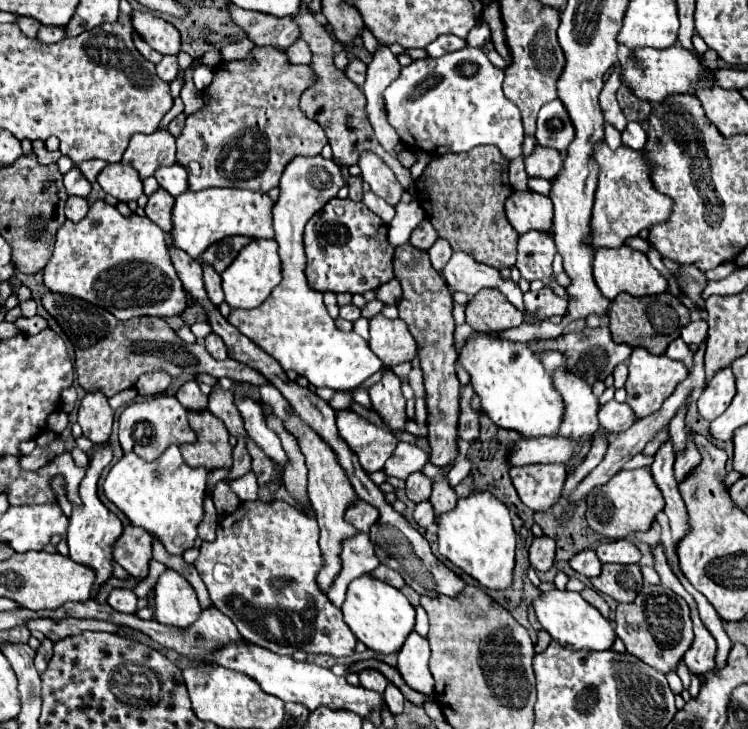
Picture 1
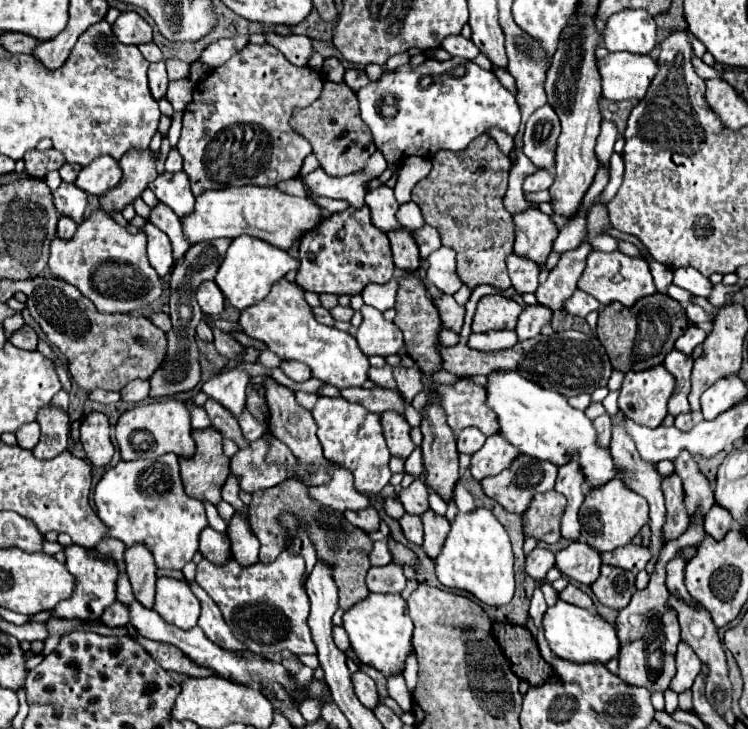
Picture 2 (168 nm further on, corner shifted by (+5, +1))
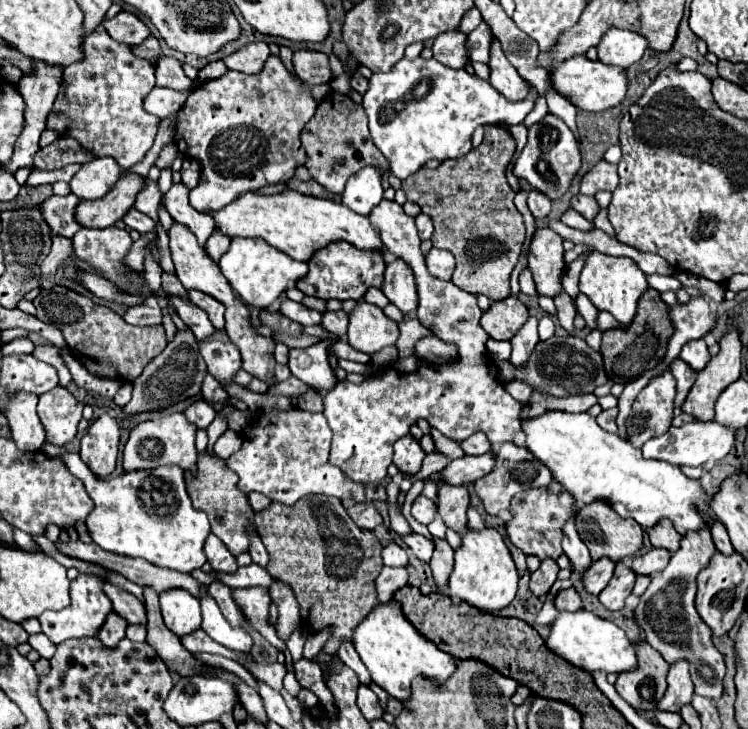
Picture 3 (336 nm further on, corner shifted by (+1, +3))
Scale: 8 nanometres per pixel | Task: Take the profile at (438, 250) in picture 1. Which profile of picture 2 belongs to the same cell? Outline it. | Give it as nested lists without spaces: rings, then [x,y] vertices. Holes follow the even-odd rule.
[[[429,224],[413,230],[413,236],[415,236],[415,244],[417,244],[417,248],[419,248],[423,258],[427,258],[431,252],[435,252],[441,246],[439,232]]]

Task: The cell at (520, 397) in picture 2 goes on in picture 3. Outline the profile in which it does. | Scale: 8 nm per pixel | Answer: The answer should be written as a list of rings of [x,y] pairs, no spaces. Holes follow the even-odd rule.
[[[523,402],[519,420],[521,420],[521,428],[527,436],[527,450],[551,470],[553,478],[559,484],[563,484],[577,498],[579,504],[605,500],[613,506],[613,510],[617,514],[621,514],[623,518],[637,520],[643,528],[657,524],[661,518],[669,518],[679,534],[685,534],[689,530],[699,530],[709,520],[717,520],[715,514],[711,514],[709,498],[707,498],[705,490],[701,488],[699,480],[687,478],[679,470],[679,466],[671,466],[669,462],[643,458],[639,448],[635,448],[631,442],[619,438],[617,434],[605,432],[595,422],[595,418],[589,416],[587,412],[571,414],[571,412],[563,412],[563,410],[547,410],[535,418],[529,418],[529,410],[531,410],[531,404]]]

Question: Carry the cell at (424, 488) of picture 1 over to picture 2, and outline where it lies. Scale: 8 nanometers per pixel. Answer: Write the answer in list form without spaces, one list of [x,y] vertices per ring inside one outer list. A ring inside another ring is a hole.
[[[415,480],[409,488],[401,490],[399,494],[399,500],[405,508],[407,514],[415,514],[415,516],[421,516],[423,512],[429,510],[429,488],[423,480]]]

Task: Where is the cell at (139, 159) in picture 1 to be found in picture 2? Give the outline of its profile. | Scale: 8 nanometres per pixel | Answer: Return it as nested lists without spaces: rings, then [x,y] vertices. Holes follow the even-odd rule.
[[[149,150],[127,152],[119,160],[123,178],[115,188],[99,196],[99,208],[103,208],[103,212],[113,216],[113,212],[123,212],[127,204],[133,204],[133,200],[141,196],[147,184],[157,178],[155,162],[157,158],[153,158]]]

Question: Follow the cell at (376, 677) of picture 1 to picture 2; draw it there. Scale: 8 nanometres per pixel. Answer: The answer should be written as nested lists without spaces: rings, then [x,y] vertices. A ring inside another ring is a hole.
[[[357,670],[351,678],[353,678],[353,688],[355,688],[355,694],[357,694],[359,702],[363,702],[365,708],[375,710],[375,706],[379,704],[375,682],[365,672],[361,672],[361,670]]]

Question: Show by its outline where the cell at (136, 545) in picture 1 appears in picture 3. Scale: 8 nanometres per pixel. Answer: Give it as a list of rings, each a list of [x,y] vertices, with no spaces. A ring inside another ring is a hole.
[[[143,586],[143,596],[145,596],[145,608],[147,608],[147,642],[157,650],[157,654],[167,662],[167,668],[171,672],[179,672],[183,676],[195,676],[203,674],[203,662],[197,660],[191,652],[187,652],[179,636],[167,630],[163,618],[161,618],[161,608],[159,608],[159,594],[151,586]]]

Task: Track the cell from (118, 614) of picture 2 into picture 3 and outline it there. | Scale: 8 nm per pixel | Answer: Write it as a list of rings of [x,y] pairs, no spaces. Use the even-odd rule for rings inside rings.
[[[111,612],[99,630],[99,638],[103,640],[105,646],[117,646],[117,642],[125,636],[125,628],[127,628],[127,622],[123,622],[119,614]]]

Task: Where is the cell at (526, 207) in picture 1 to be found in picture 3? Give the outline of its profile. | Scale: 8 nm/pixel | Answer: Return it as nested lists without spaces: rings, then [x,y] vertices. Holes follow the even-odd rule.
[[[537,228],[527,248],[527,268],[531,270],[537,292],[543,296],[555,296],[561,286],[563,264],[563,238],[549,228]]]

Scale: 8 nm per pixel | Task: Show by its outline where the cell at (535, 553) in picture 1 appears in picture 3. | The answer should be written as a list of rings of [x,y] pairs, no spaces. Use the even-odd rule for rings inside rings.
[[[551,558],[543,560],[541,566],[531,574],[531,584],[529,584],[531,592],[535,596],[545,596],[551,590],[553,582],[557,580],[557,572],[559,572],[559,566],[555,560]]]

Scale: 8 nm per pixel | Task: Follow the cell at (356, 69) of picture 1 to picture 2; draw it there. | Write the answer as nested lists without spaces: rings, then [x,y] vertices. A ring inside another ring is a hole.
[[[347,70],[347,72],[345,72],[345,84],[347,84],[351,90],[357,92],[359,88],[363,88],[363,86],[369,84],[369,78],[365,76],[363,70]]]

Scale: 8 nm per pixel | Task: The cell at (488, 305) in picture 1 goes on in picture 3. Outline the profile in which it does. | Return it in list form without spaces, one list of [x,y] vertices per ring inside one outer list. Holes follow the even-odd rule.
[[[509,296],[493,302],[489,310],[483,312],[481,326],[495,340],[511,340],[527,318],[529,318],[527,306],[519,298]]]

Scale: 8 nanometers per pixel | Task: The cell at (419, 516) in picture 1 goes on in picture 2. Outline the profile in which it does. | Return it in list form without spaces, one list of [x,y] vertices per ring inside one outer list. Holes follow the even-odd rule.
[[[405,514],[401,520],[401,530],[405,534],[405,538],[415,544],[415,546],[421,546],[423,544],[423,526],[421,526],[421,518],[419,516],[411,516],[411,514]]]

